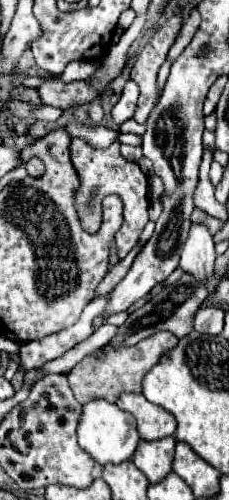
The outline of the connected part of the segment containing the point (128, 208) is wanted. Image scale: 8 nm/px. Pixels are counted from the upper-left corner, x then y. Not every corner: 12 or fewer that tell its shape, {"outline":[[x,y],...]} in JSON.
{"outline":[[115,140],[95,148],[71,142],[81,186],[77,212],[99,230],[102,200],[123,200],[116,239],[123,260],[149,222],[149,178]]}

